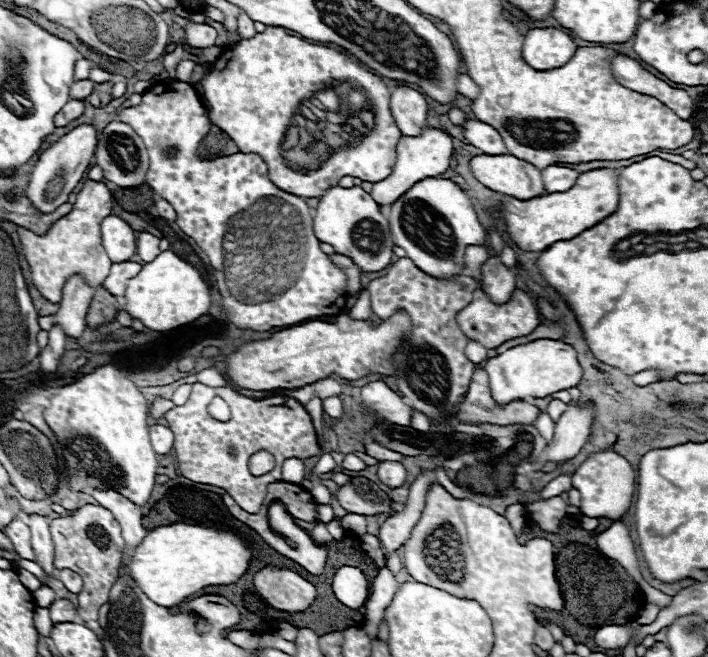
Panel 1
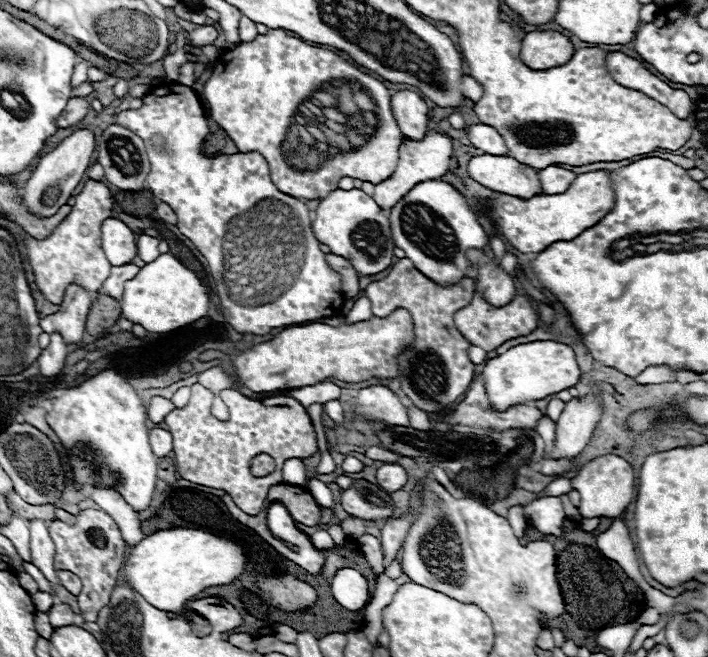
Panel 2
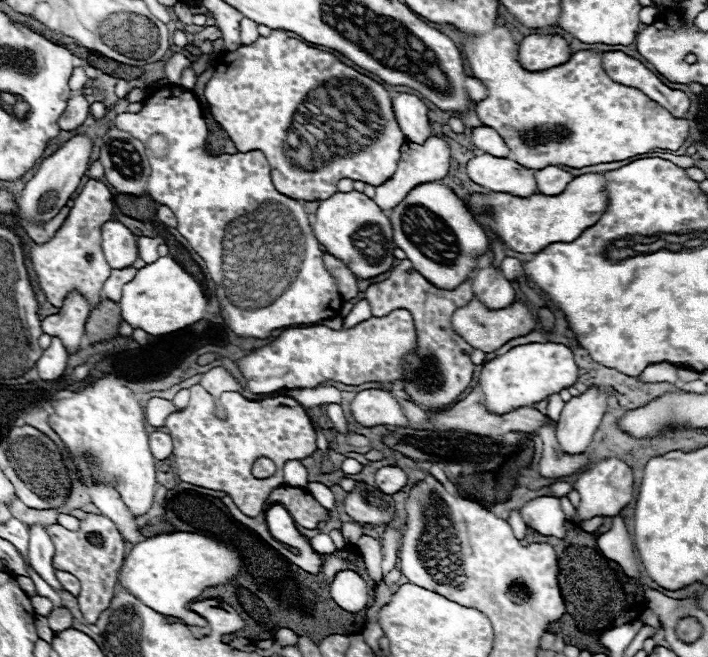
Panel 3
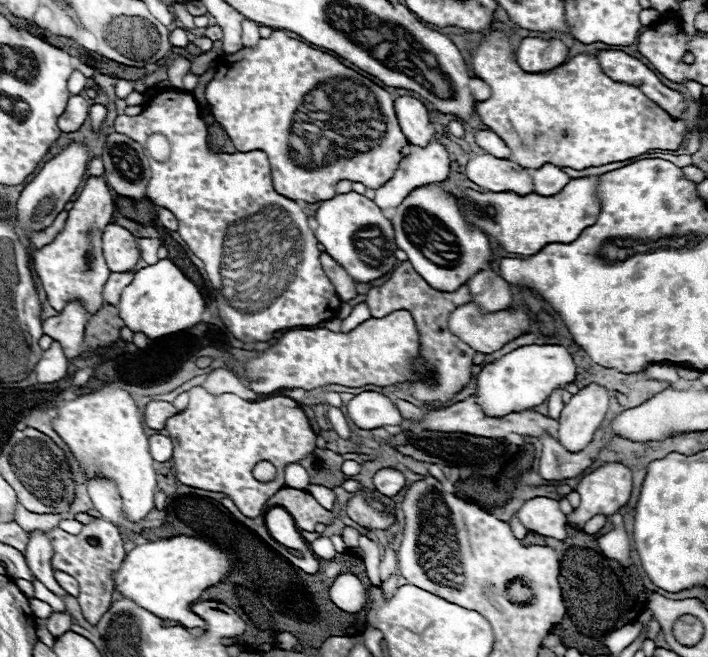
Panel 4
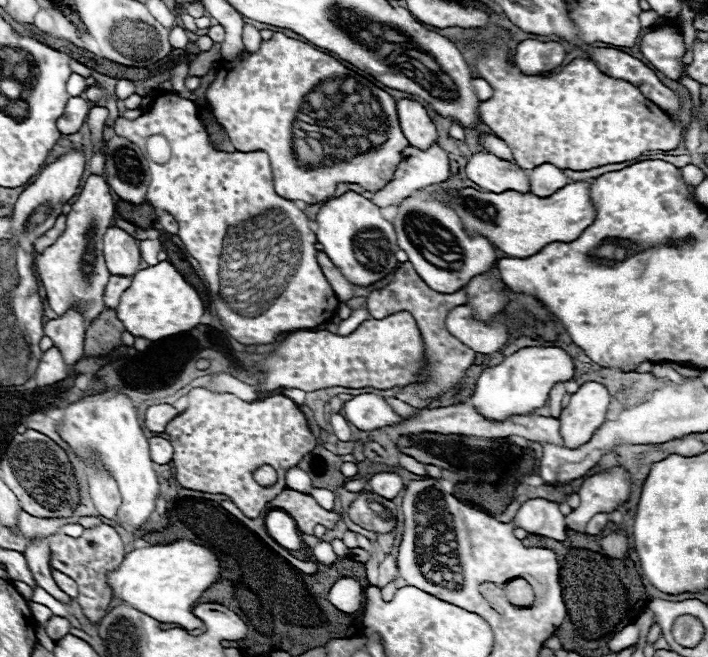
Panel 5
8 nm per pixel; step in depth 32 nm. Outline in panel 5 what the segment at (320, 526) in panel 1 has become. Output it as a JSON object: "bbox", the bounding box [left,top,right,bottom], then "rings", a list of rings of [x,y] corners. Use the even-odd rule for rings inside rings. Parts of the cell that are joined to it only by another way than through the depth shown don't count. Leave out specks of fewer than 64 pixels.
{"bbox":[312,540,336,564],"rings":[[[318,540],[316,546],[312,548],[312,556],[320,562],[320,564],[332,564],[336,560],[336,552],[332,548],[330,542],[326,540]]]}

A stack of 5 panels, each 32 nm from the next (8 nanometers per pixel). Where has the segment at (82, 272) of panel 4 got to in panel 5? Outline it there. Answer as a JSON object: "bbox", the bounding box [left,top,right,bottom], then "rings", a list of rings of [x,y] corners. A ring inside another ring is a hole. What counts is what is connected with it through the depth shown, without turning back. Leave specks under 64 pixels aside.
{"bbox":[34,174,114,322],"rings":[[[92,174],[86,180],[78,200],[72,204],[66,230],[42,254],[34,254],[36,272],[46,290],[46,300],[58,316],[62,316],[70,306],[78,306],[86,322],[92,322],[104,310],[104,288],[110,272],[102,256],[102,238],[106,228],[112,224],[112,218],[114,200],[110,188],[102,176]]]}

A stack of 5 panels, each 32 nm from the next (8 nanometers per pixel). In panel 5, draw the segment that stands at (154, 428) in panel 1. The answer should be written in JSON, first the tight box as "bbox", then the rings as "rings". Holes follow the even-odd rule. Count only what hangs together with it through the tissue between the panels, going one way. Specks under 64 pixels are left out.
{"bbox":[150,436,174,464],"rings":[[[152,436],[150,438],[150,456],[158,464],[168,464],[174,456],[174,448],[172,448],[170,440],[166,440],[162,436]]]}

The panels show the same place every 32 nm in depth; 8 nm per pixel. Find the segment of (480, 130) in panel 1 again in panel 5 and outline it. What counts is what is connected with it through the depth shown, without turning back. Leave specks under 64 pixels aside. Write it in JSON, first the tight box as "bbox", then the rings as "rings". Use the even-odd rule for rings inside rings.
{"bbox":[478,132,512,162],"rings":[[[482,132],[482,134],[478,136],[478,142],[480,142],[480,146],[484,146],[484,150],[488,150],[490,154],[494,154],[494,156],[498,156],[498,158],[502,158],[502,160],[510,160],[510,162],[512,162],[512,152],[510,152],[510,148],[508,148],[498,136]]]}

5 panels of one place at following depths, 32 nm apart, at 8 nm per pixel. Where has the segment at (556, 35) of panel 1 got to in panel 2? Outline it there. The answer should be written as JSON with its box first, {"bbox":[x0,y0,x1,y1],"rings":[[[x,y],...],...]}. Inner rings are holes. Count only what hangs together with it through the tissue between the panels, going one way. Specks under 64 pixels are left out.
{"bbox":[520,30,574,70],"rings":[[[534,30],[522,40],[520,60],[532,70],[548,70],[566,64],[574,54],[574,44],[562,32]]]}

